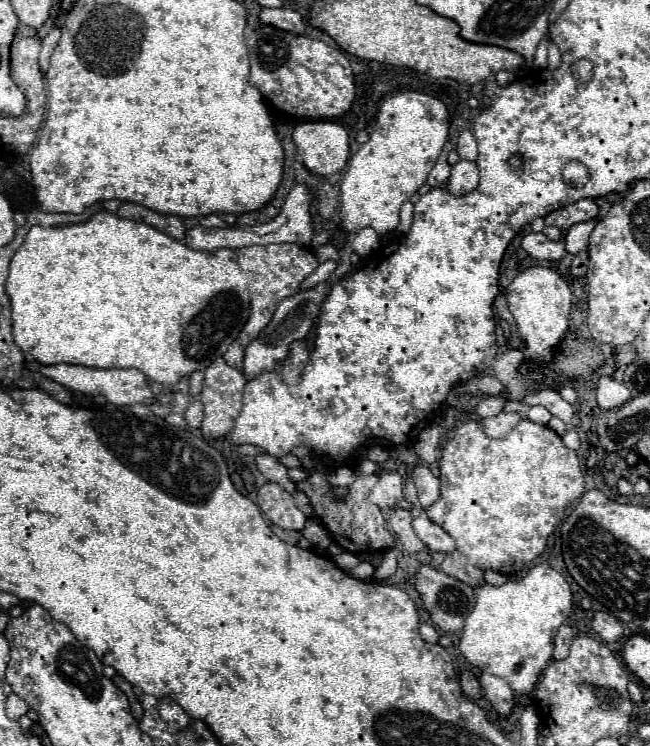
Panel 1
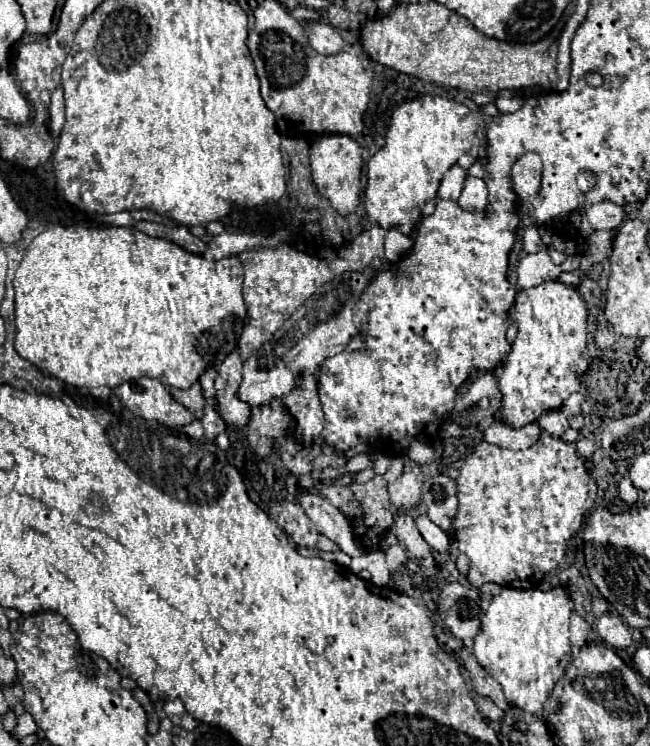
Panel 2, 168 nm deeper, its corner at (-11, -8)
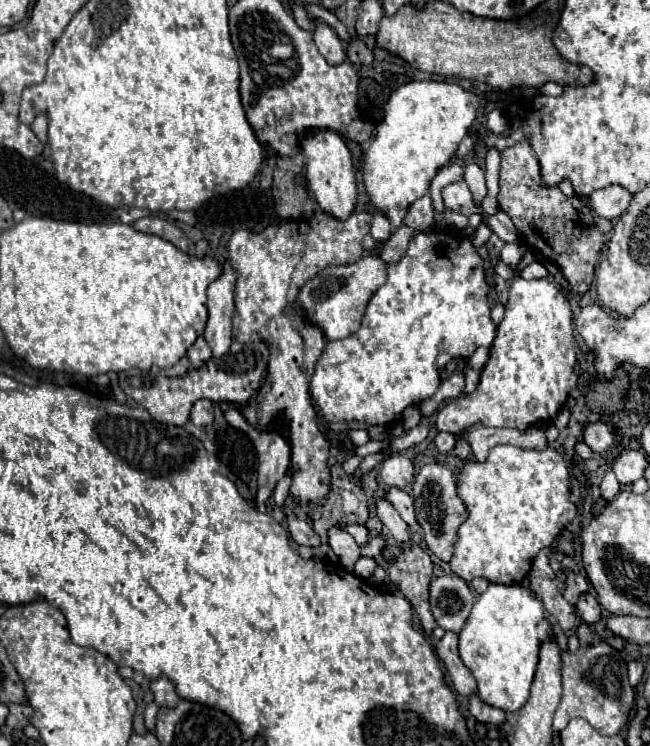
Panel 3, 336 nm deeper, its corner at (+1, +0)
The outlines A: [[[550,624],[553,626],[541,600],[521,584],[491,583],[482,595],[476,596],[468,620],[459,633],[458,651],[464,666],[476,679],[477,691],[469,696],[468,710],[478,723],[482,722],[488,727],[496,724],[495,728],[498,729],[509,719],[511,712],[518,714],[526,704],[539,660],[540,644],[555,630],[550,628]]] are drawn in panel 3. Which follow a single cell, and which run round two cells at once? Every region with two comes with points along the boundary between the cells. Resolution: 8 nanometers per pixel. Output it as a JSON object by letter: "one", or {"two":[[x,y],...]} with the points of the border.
{"A":{"two":[[475,692],[481,701],[503,710],[508,715]]}}

